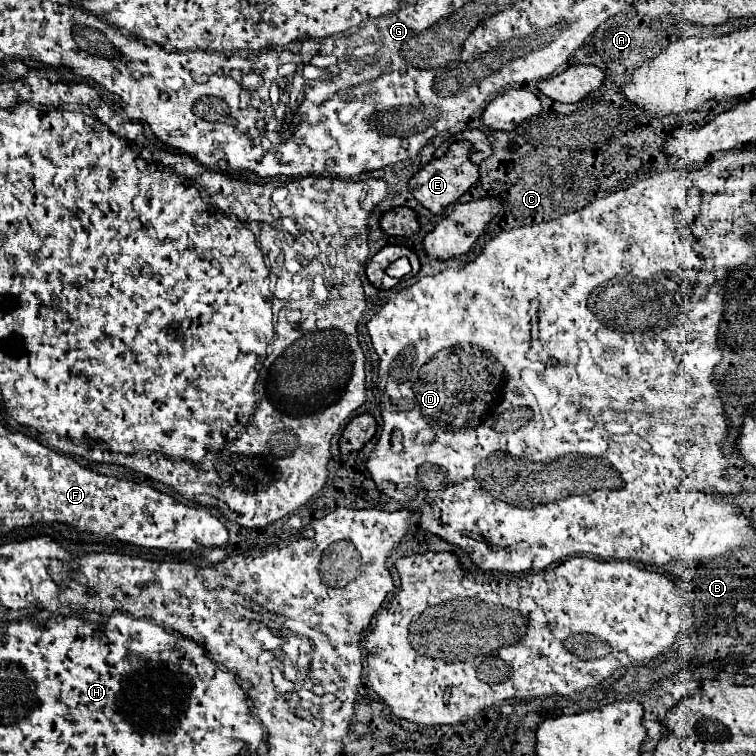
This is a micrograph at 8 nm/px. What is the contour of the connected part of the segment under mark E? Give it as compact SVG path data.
M457 141L450 145L448 153L432 159L428 165L424 165L412 179L410 179L410 191L418 203L422 203L430 213L442 215L446 213L446 207L454 205L460 195L464 195L476 181L478 181L478 167L470 163L468 153L472 144L467 141Z

